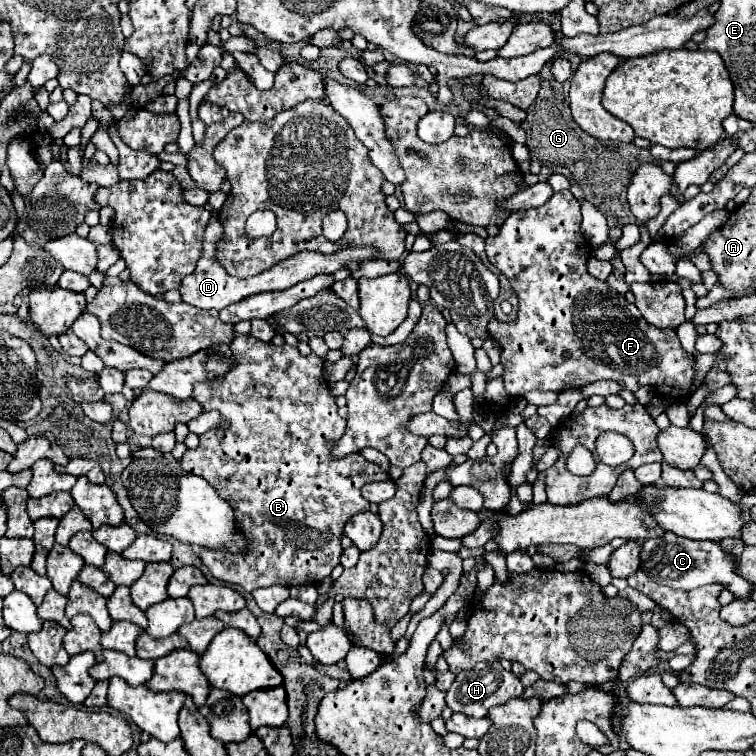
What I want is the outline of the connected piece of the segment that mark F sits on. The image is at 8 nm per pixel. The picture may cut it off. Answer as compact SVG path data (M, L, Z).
M564 190L552 194L552 198L540 208L510 214L500 226L498 236L486 238L488 260L506 274L520 302L516 320L504 324L492 318L488 324L490 336L502 348L500 364L504 366L504 386L508 394L524 396L530 390L564 392L570 388L582 388L596 380L618 380L630 392L650 384L658 394L674 398L688 396L692 392L694 356L684 352L676 330L660 330L644 322L634 304L626 302L622 294L586 272L590 244L580 230L580 220L578 200L570 190Z

